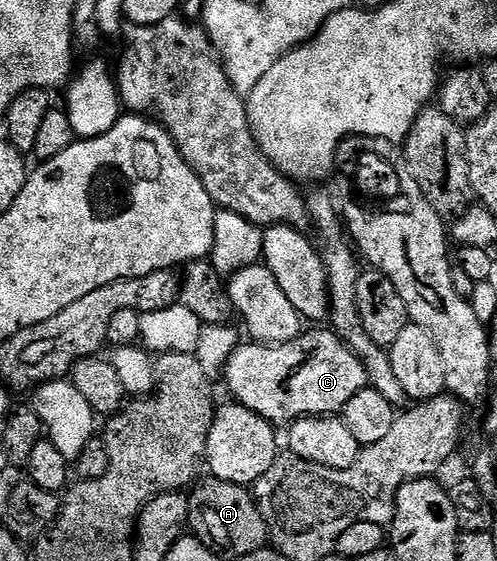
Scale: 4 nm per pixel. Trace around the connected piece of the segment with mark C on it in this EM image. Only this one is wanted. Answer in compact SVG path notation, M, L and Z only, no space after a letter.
M314 327L304 331L295 341L279 345L260 345L257 343L239 344L227 360L224 370L226 385L237 404L243 405L248 411L256 411L275 427L289 426L291 421L299 421L302 417L328 417L341 414L343 407L356 395L356 391L367 388L366 363L357 356L329 328Z

